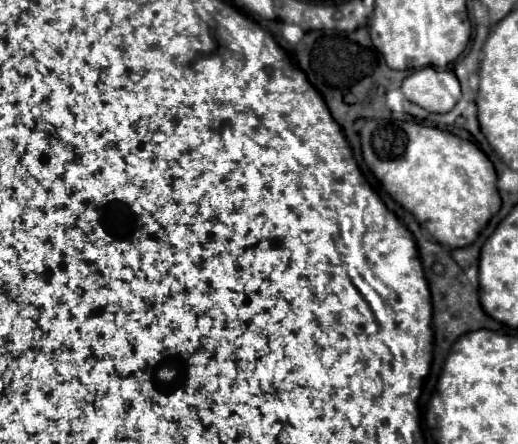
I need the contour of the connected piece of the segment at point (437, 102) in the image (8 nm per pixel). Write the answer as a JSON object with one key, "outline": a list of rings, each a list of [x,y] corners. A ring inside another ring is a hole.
{"outline":[[[425,67],[405,77],[403,95],[429,113],[447,113],[461,97],[461,87],[453,71]]]}

